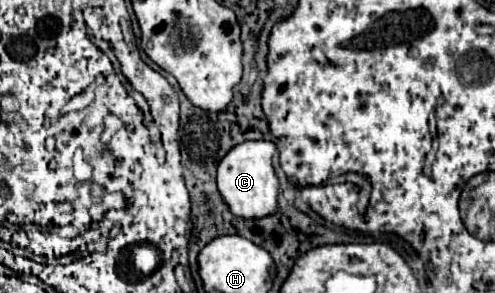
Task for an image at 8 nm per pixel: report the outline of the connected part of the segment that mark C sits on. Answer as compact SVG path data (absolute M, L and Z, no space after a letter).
M243 141L233 147L217 165L217 189L235 217L259 219L277 211L279 181L273 171L277 147L271 141Z

